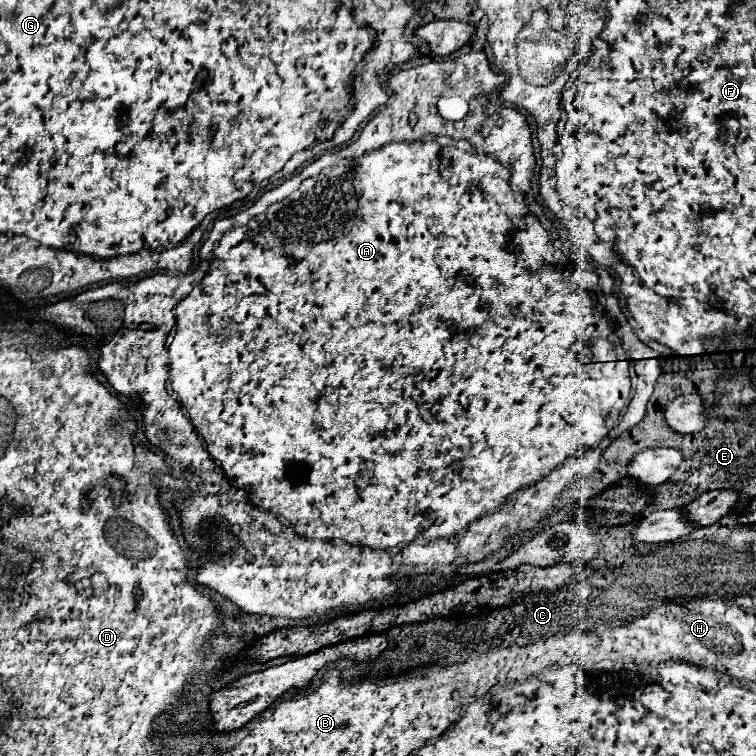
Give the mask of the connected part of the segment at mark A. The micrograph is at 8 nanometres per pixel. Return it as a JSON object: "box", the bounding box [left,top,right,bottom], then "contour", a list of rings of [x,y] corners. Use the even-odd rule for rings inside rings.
{"box":[28,52,630,622],"contour":[[[470,52],[470,54],[458,56],[458,58],[448,58],[448,60],[438,60],[438,62],[434,60],[434,62],[428,62],[428,64],[424,64],[424,66],[416,66],[416,68],[399,70],[398,72],[395,71],[394,74],[392,74],[392,78],[390,78],[390,88],[394,90],[392,96],[420,96],[420,112],[410,112],[410,114],[408,114],[408,119],[412,119],[408,120],[408,124],[410,124],[414,130],[416,130],[416,128],[420,130],[420,140],[418,140],[418,138],[414,138],[412,142],[398,142],[398,140],[396,140],[396,142],[388,142],[388,144],[384,144],[384,146],[380,146],[380,148],[376,148],[376,150],[370,150],[369,121],[363,128],[363,131],[361,131],[360,137],[356,140],[357,142],[360,142],[360,146],[368,146],[368,150],[362,152],[360,158],[346,158],[346,160],[340,160],[336,166],[332,166],[332,168],[320,172],[320,174],[314,176],[314,178],[304,180],[302,186],[300,186],[296,192],[292,192],[288,198],[284,198],[282,202],[272,204],[272,202],[278,198],[278,192],[276,192],[276,190],[282,188],[282,186],[288,182],[288,180],[286,180],[271,191],[266,192],[250,208],[241,211],[234,216],[216,221],[213,230],[210,232],[209,238],[202,244],[199,251],[199,257],[202,261],[209,261],[211,257],[212,260],[210,260],[210,270],[208,270],[208,274],[202,278],[202,282],[200,282],[198,286],[194,286],[196,280],[184,280],[184,276],[154,274],[154,276],[148,276],[148,278],[138,280],[138,282],[134,282],[134,284],[128,284],[128,286],[124,288],[126,298],[122,298],[122,284],[116,284],[116,282],[114,282],[114,284],[104,284],[104,286],[100,286],[100,288],[92,288],[92,290],[86,290],[86,292],[80,292],[80,294],[74,296],[74,298],[62,300],[54,304],[57,306],[56,309],[54,309],[54,305],[48,305],[43,308],[34,309],[31,315],[29,311],[28,316],[30,319],[33,318],[34,320],[52,322],[56,324],[61,331],[71,331],[71,333],[79,335],[79,337],[92,336],[96,344],[104,346],[104,348],[102,348],[102,356],[100,356],[100,362],[104,364],[104,368],[100,368],[100,370],[106,374],[108,382],[112,384],[112,388],[114,388],[116,392],[120,392],[120,394],[124,394],[124,396],[128,396],[128,398],[136,398],[136,400],[142,402],[142,414],[144,414],[144,424],[146,424],[146,436],[148,436],[148,440],[150,440],[154,446],[158,446],[160,450],[164,450],[164,452],[170,454],[174,460],[178,460],[180,464],[184,464],[186,468],[190,468],[192,472],[196,472],[196,474],[202,478],[202,482],[198,484],[200,492],[198,492],[194,498],[190,498],[190,500],[186,500],[184,504],[180,504],[182,526],[184,526],[184,534],[186,534],[188,544],[190,544],[190,546],[196,546],[198,550],[204,550],[206,544],[208,544],[208,540],[202,540],[200,534],[198,534],[198,526],[200,526],[202,518],[224,518],[224,520],[228,520],[228,522],[220,522],[220,524],[222,524],[222,526],[230,526],[230,530],[232,530],[232,532],[236,534],[236,538],[238,538],[238,546],[230,552],[230,556],[226,554],[226,556],[218,556],[218,558],[206,560],[206,562],[202,564],[202,568],[200,568],[196,580],[198,580],[200,584],[210,586],[212,590],[220,592],[222,596],[226,596],[228,600],[232,600],[234,604],[238,604],[238,606],[240,606],[244,612],[248,612],[248,614],[274,616],[274,618],[288,618],[288,620],[296,620],[296,622],[304,622],[304,620],[310,620],[310,618],[318,618],[318,620],[330,622],[330,620],[334,620],[334,616],[344,614],[348,608],[358,608],[358,606],[366,606],[366,604],[370,604],[372,608],[390,606],[390,604],[408,604],[408,602],[416,602],[416,600],[420,600],[422,596],[428,596],[428,594],[432,594],[432,592],[442,592],[442,590],[446,590],[446,588],[450,588],[450,586],[454,586],[454,584],[460,584],[460,582],[464,580],[464,568],[466,568],[468,564],[478,564],[478,562],[486,560],[492,552],[496,552],[496,550],[500,550],[502,546],[506,546],[508,540],[518,538],[518,536],[524,536],[526,532],[530,532],[542,518],[546,520],[546,518],[550,516],[550,512],[554,510],[556,500],[558,500],[558,496],[560,496],[562,490],[566,490],[570,484],[574,484],[576,478],[578,478],[580,474],[594,472],[594,468],[596,468],[596,464],[598,464],[600,458],[592,456],[592,462],[590,462],[590,460],[584,460],[584,458],[570,458],[570,456],[574,456],[574,454],[578,452],[578,448],[580,448],[580,450],[586,450],[586,448],[592,448],[594,444],[598,446],[598,444],[602,442],[602,438],[608,436],[608,432],[612,430],[612,426],[614,426],[614,422],[620,418],[620,414],[624,414],[624,410],[626,410],[624,404],[622,404],[622,406],[620,406],[620,404],[618,404],[618,406],[612,406],[612,404],[608,406],[606,402],[604,402],[604,404],[602,404],[602,402],[598,404],[598,400],[586,400],[586,398],[590,398],[590,396],[582,396],[582,390],[576,390],[576,392],[574,392],[574,388],[564,388],[564,386],[562,386],[562,376],[566,376],[566,366],[572,366],[574,362],[580,362],[580,364],[616,362],[616,360],[630,360],[630,356],[628,356],[628,352],[624,350],[624,346],[622,346],[622,342],[620,342],[620,338],[618,338],[618,334],[616,334],[616,322],[614,322],[614,318],[612,318],[610,314],[608,314],[608,326],[606,326],[606,312],[608,312],[608,310],[606,310],[606,296],[604,296],[602,288],[598,286],[598,274],[596,274],[594,270],[586,270],[586,268],[574,266],[562,252],[558,252],[558,250],[554,248],[552,238],[550,238],[550,232],[548,232],[546,228],[542,228],[540,220],[538,220],[534,214],[532,214],[532,218],[528,218],[528,214],[530,214],[530,205],[528,201],[529,198],[532,198],[530,178],[532,178],[532,168],[534,168],[536,162],[534,162],[532,130],[530,130],[526,118],[524,118],[518,110],[514,110],[514,108],[507,108],[504,106],[495,107],[493,104],[488,103],[484,111],[485,116],[483,116],[482,120],[476,119],[476,123],[475,119],[473,119],[475,115],[472,115],[469,112],[465,118],[464,128],[462,130],[456,130],[454,122],[446,122],[440,115],[437,115],[436,103],[440,96],[454,96],[454,94],[462,94],[464,98],[490,96],[490,94],[494,92],[494,88],[498,88],[500,84],[504,84],[504,76],[494,74],[494,72],[490,70],[490,64],[488,64],[488,58],[486,58],[484,52]],[[468,138],[478,138],[477,152]],[[174,324],[176,324],[176,334],[174,334],[174,340],[172,340],[170,348],[166,348],[166,338],[168,338],[168,332],[172,330]],[[168,376],[170,376],[170,380],[172,380],[172,390],[178,394],[178,398],[180,398],[182,406],[186,408],[186,412],[188,412],[188,416],[190,416],[192,422],[184,416],[180,402],[178,402],[172,394],[168,394]],[[198,434],[206,440],[208,450],[206,450],[206,446],[204,446],[204,442],[200,440]],[[210,456],[216,460],[216,464],[220,464],[220,468],[226,472],[226,476],[222,474],[220,468],[216,468],[216,464],[214,464],[214,460],[212,460]],[[226,478],[234,480],[238,486],[248,486],[248,490],[250,490],[250,492],[246,494],[248,500],[250,500],[254,506],[260,506],[260,508],[268,510],[268,522],[258,522],[258,520],[254,520],[254,518],[256,518],[256,512],[254,512],[256,508],[254,508],[252,504],[246,504],[244,494],[236,492],[234,486],[232,486]],[[276,514],[282,516],[282,518],[286,518],[294,528],[292,528],[290,524],[284,524]]]}

